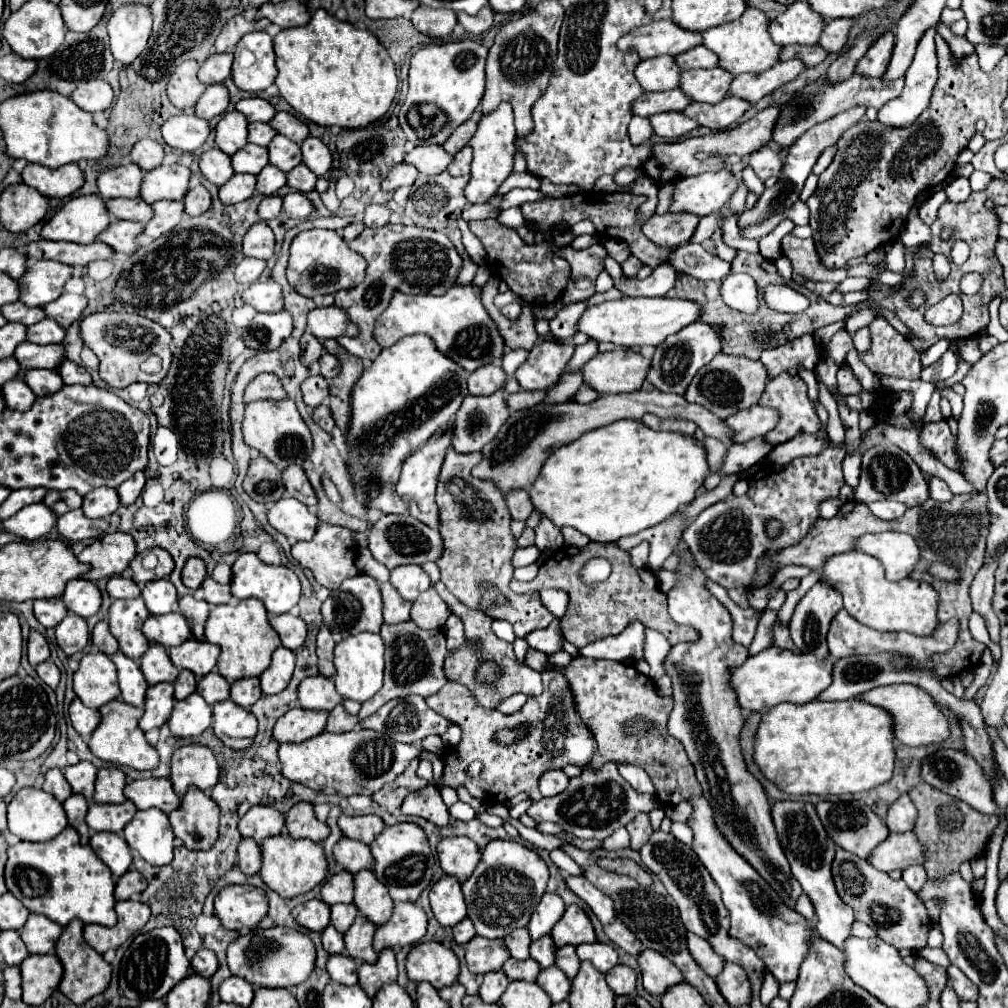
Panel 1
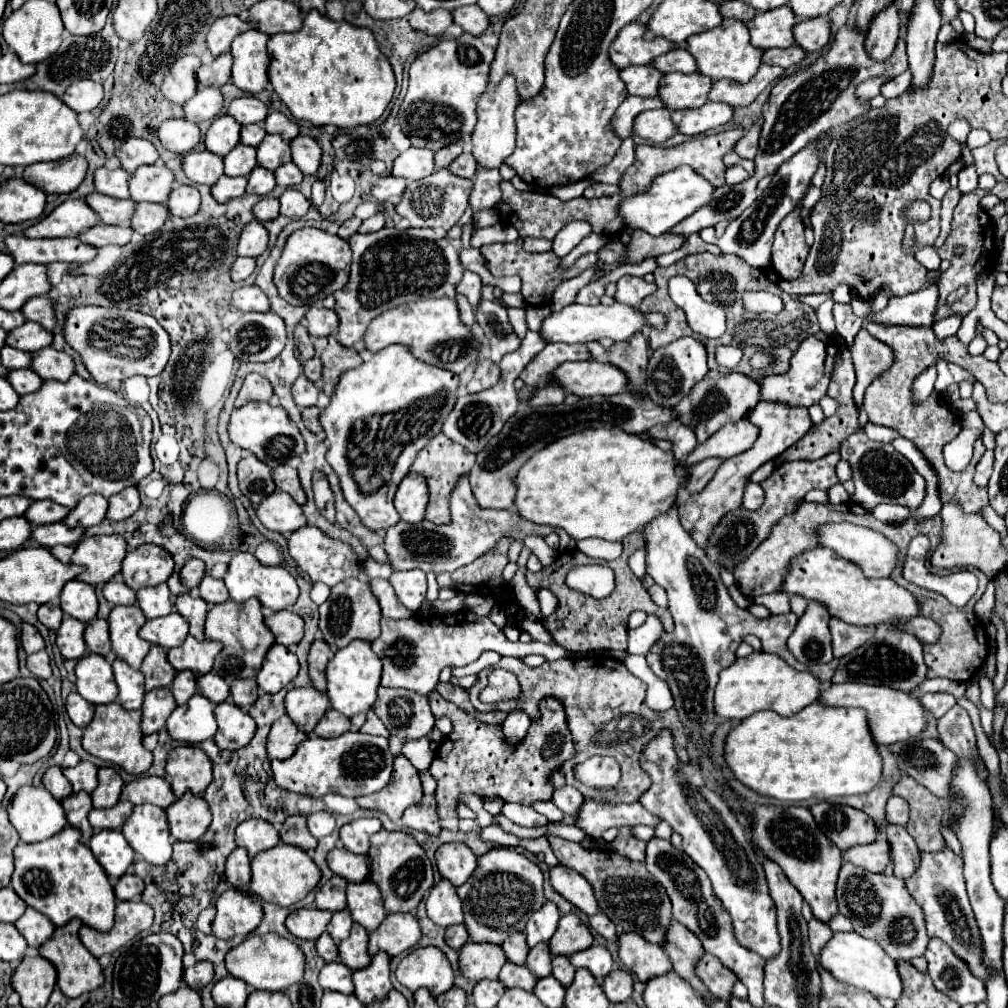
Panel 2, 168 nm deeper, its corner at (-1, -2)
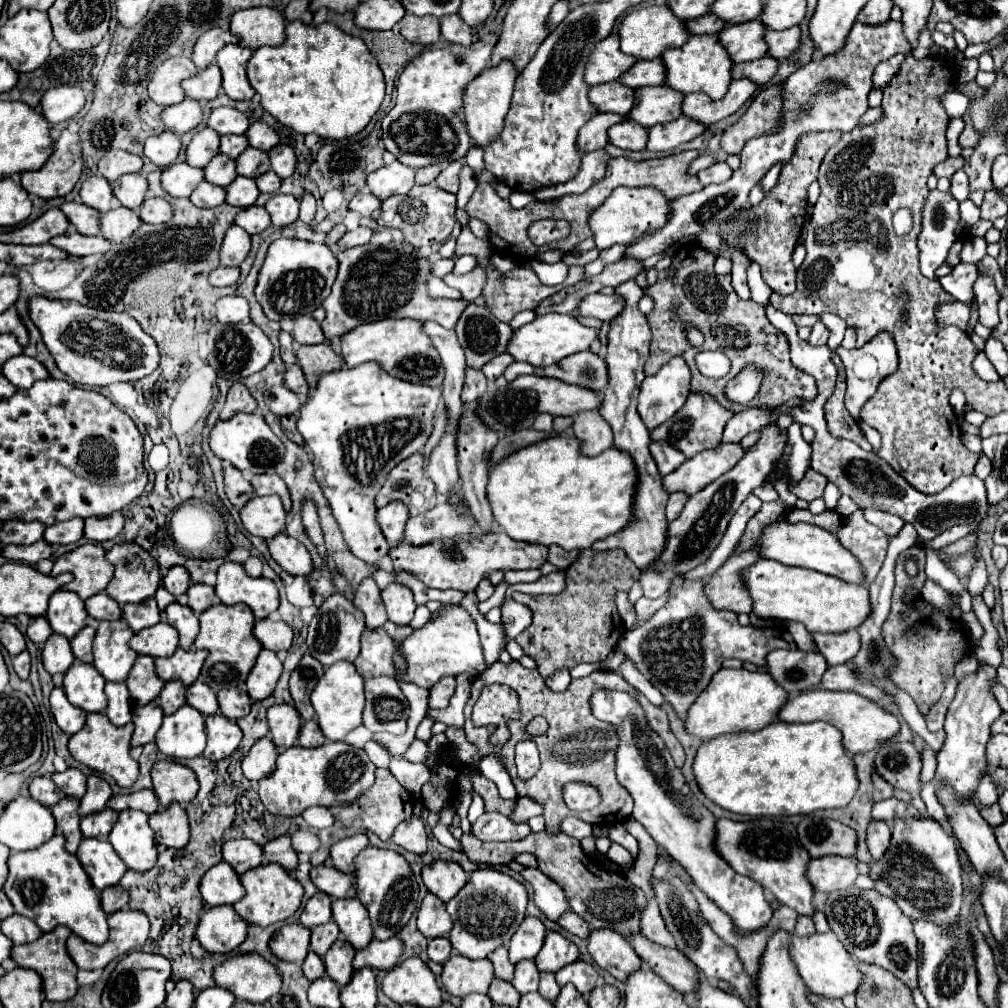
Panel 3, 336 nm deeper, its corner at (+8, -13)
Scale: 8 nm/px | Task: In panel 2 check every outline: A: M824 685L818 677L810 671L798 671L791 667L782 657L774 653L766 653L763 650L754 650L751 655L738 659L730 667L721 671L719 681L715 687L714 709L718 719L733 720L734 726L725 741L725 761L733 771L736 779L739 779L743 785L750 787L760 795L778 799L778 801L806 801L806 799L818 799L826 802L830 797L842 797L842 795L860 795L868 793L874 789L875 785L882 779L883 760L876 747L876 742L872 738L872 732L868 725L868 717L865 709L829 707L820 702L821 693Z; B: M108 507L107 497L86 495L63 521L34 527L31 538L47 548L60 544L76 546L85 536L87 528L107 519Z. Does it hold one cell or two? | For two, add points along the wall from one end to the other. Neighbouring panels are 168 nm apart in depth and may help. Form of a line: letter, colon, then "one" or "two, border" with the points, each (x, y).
A: two, border (819, 701), (811, 702), (789, 716), (784, 716), (771, 709), (759, 710), (734, 723)
B: two, border (63, 519), (69, 526), (82, 526), (85, 529)

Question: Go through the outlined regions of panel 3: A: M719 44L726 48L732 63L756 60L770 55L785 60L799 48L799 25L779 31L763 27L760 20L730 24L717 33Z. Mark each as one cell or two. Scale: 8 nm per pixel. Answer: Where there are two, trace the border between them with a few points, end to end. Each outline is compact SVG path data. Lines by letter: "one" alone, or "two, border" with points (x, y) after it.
A: two, border (766, 28), (762, 38), (766, 45), (767, 54)

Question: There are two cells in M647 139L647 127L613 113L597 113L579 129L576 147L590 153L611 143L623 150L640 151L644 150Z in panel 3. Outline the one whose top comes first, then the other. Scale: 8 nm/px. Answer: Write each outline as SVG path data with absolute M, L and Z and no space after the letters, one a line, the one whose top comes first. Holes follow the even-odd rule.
M597 113L587 120L579 129L576 147L579 151L590 153L603 149L608 143L607 129L618 122L622 122L624 117L613 113Z
M624 118L622 122L618 122L607 129L607 137L609 143L617 148L627 151L640 151L644 150L646 146L648 129Z

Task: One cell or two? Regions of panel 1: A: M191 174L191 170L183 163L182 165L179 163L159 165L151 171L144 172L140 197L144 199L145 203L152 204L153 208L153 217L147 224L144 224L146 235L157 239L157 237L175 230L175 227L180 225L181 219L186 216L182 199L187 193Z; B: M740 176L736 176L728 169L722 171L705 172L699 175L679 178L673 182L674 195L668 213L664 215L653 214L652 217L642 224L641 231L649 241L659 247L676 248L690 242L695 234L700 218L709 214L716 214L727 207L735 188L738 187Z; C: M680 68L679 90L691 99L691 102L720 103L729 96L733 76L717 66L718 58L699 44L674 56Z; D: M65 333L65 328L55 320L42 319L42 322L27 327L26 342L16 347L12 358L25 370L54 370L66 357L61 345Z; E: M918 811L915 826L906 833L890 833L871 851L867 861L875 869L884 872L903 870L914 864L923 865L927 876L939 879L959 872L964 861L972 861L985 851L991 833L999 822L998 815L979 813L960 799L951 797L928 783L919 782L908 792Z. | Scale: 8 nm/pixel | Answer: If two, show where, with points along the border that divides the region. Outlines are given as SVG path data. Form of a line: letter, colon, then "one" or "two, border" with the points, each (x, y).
A: two, border (181, 200), (161, 199), (152, 204)
B: two, border (668, 213), (691, 212), (700, 217)
C: two, border (717, 66), (698, 68), (680, 70)
D: two, border (26, 342), (43, 344), (60, 344)
E: two, border (911, 832), (924, 849), (923, 864)

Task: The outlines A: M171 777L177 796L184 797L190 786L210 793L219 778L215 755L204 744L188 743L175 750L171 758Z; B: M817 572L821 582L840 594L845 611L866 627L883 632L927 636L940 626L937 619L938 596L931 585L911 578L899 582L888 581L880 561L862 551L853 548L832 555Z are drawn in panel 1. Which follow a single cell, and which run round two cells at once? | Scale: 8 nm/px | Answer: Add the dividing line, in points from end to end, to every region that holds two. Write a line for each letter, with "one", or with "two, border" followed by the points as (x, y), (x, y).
A: one
B: one

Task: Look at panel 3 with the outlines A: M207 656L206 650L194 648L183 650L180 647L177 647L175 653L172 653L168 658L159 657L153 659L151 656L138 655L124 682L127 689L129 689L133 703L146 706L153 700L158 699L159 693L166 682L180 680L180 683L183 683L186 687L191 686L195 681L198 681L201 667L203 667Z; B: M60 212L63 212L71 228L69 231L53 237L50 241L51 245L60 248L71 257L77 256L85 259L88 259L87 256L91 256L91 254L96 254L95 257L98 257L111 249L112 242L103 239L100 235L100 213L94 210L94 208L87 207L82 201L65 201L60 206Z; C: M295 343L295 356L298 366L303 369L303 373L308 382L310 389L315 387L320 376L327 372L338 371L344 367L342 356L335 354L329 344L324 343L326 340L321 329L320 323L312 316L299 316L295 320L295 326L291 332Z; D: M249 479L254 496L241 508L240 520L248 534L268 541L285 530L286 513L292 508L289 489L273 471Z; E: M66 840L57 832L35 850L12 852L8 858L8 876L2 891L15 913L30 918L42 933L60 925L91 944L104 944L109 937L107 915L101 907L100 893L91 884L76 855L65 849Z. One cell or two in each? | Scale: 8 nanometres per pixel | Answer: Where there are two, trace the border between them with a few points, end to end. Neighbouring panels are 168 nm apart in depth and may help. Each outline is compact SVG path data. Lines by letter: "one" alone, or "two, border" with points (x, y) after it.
A: two, border (154, 659), (154, 672), (165, 683)
B: two, border (71, 228), (85, 235), (99, 235)
C: two, border (323, 343), (298, 344), (295, 346)
D: two, border (254, 495), (275, 494), (286, 512)
E: one

